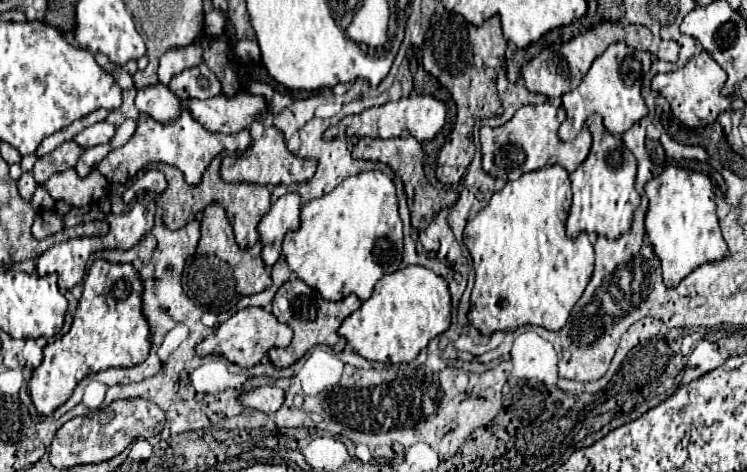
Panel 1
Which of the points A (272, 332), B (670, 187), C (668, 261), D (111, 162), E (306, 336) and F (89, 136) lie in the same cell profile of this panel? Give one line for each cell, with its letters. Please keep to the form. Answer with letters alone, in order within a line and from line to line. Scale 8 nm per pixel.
A
B C
D
E
F

